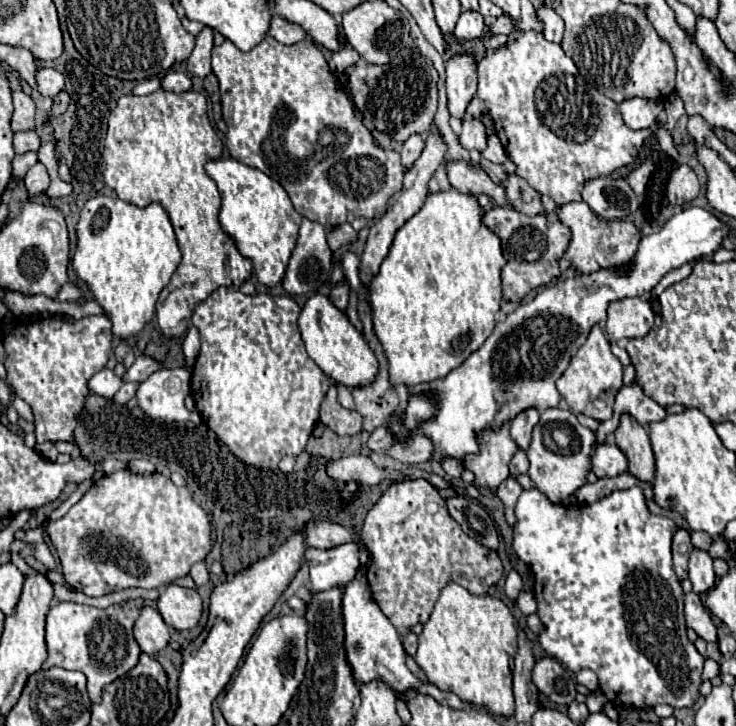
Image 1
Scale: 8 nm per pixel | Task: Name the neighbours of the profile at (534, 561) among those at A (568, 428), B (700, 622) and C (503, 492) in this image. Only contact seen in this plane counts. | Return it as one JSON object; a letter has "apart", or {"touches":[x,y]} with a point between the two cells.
{"A":{"touches":[547,495]},"B":{"touches":[684,610]},"C":{"touches":[514,508]}}

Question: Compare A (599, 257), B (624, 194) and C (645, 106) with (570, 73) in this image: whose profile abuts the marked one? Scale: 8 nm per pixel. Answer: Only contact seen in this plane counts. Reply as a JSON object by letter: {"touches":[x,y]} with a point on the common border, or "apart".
{"A":{"touches":[569,201]},"B":{"touches":[589,179]},"C":{"touches":[631,127]}}

